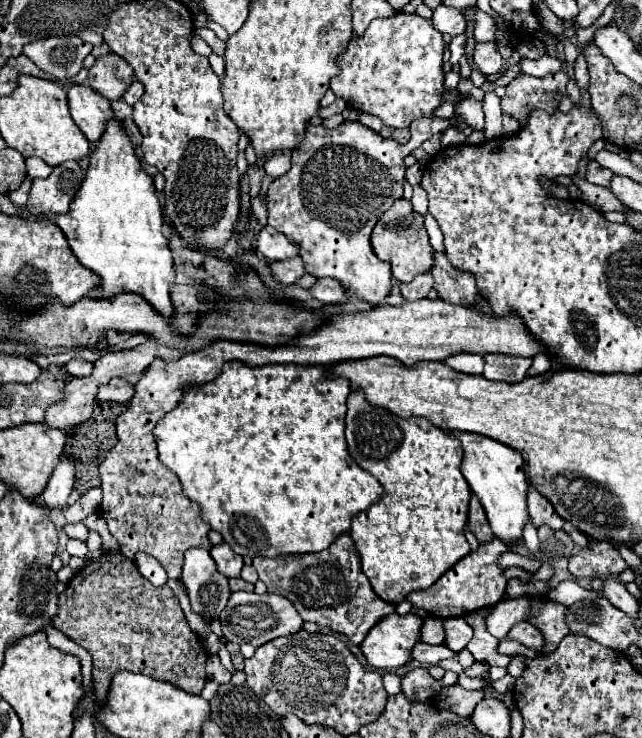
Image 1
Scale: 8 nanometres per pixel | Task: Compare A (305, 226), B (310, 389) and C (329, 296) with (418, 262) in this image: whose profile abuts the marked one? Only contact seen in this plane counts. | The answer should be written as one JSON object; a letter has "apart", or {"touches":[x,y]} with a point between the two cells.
{"A":{"touches":[370,243]},"B":"apart","C":"apart"}

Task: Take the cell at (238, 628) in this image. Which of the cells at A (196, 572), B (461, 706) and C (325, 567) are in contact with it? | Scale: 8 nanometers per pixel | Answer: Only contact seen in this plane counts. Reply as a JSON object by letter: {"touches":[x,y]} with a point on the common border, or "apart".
{"A":{"touches":[225,604]},"B":"apart","C":{"touches":[289,601]}}

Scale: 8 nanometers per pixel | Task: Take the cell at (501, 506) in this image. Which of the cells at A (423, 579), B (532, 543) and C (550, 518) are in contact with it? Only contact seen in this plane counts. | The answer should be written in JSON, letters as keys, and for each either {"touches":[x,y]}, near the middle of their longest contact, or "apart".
{"A":{"touches":[461,461]},"B":{"touches":[523,527]},"C":{"touches":[526,502]}}

